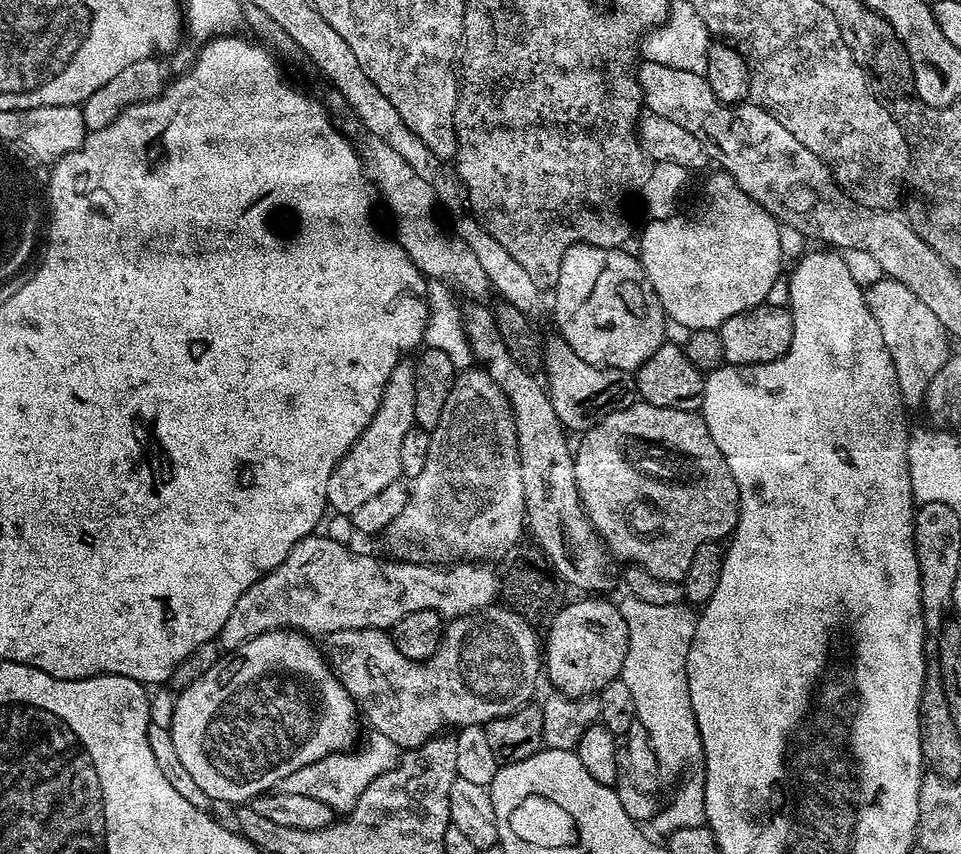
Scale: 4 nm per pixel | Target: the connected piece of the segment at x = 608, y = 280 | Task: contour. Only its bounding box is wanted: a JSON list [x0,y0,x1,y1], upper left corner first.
[554,244,666,373]

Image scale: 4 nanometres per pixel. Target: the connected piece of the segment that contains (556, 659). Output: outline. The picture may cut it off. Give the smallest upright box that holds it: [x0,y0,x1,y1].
[542,598,628,698]

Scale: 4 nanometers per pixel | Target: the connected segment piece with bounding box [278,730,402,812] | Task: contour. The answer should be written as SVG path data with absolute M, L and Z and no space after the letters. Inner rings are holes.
M371 731L364 748L352 748L346 752L335 752L327 755L318 762L304 766L288 774L286 778L278 782L279 791L288 794L299 794L308 798L315 798L333 811L347 812L357 804L358 798L370 782L383 773L388 773L396 768L401 758L402 750L393 739L378 731Z

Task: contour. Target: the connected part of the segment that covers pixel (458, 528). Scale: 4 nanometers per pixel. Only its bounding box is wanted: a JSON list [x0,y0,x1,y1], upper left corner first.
[386,366,526,566]

